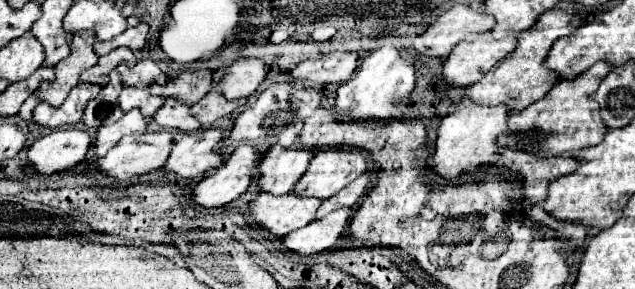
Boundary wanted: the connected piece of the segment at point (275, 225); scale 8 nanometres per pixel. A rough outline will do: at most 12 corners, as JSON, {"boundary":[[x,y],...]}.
{"boundary":[[258,193],[254,223],[274,237],[312,223],[318,199]]}

